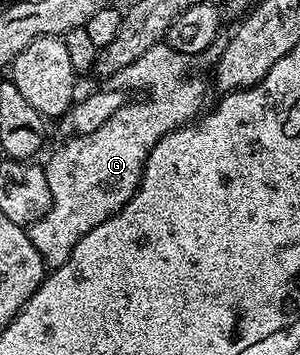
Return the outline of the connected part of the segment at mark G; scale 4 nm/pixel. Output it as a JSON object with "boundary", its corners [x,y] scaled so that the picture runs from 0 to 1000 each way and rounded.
{"boundary":[[[553,121],[497,132],[483,155],[470,155],[443,177],[387,206],[377,228],[400,254],[480,251],[493,273],[480,285],[427,282],[337,358],[307,375],[267,375],[240,383],[227,408],[210,408],[160,454],[150,454],[157,501],[163,504],[163,549],[170,552],[170,589],[137,617],[123,617],[97,637],[110,696],[137,718],[147,749],[160,761],[203,752],[217,730],[243,707],[243,696],[310,639],[350,628],[383,600],[400,600],[417,572],[437,566],[437,552],[477,501],[477,473],[510,425],[510,414],[557,375],[597,363],[667,327],[677,296],[677,228],[663,217],[623,217],[623,192],[637,183],[640,163],[620,149],[593,149]]]}

